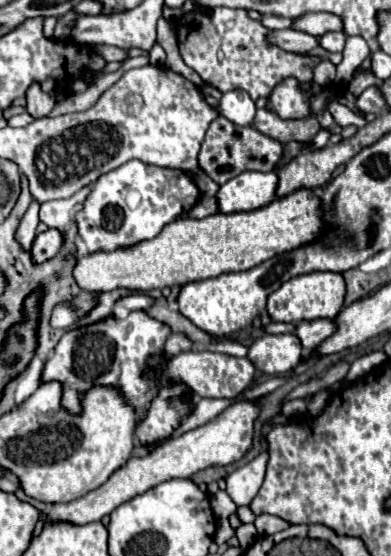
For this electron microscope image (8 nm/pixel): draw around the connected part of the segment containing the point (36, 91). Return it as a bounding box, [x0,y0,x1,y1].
[26,82,54,118]

